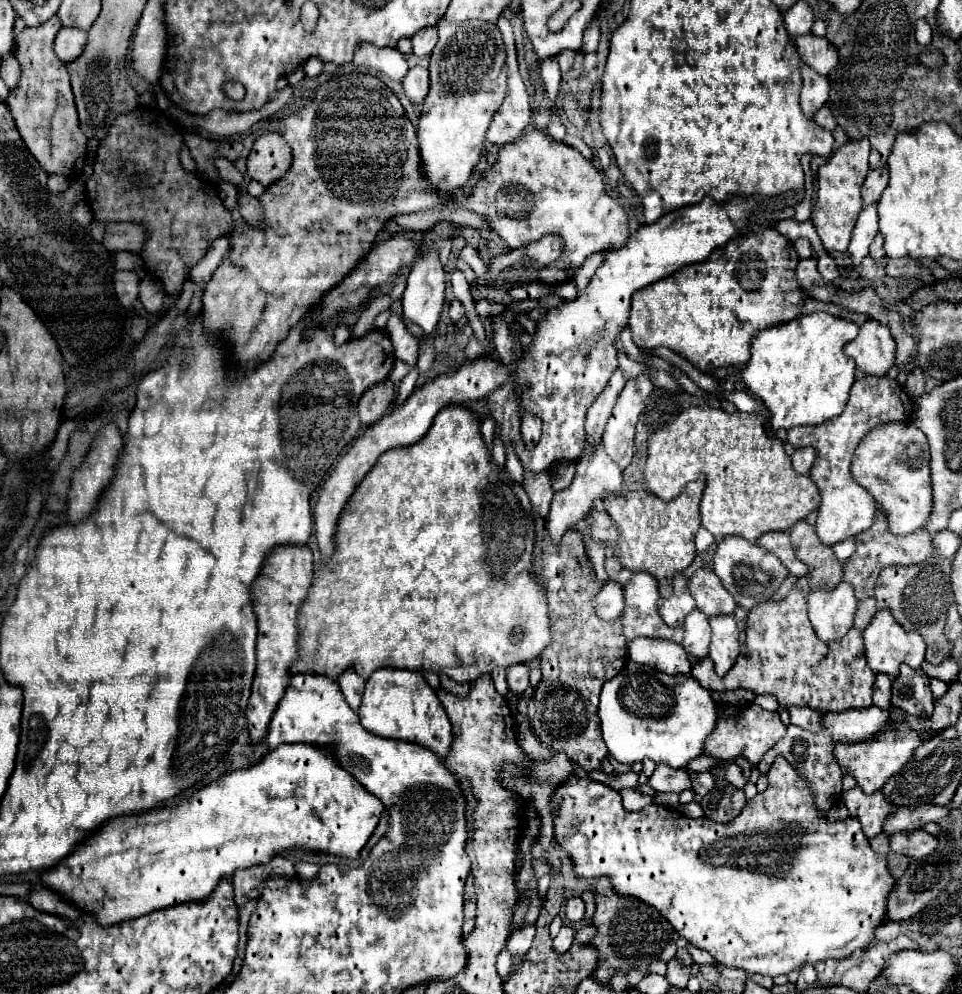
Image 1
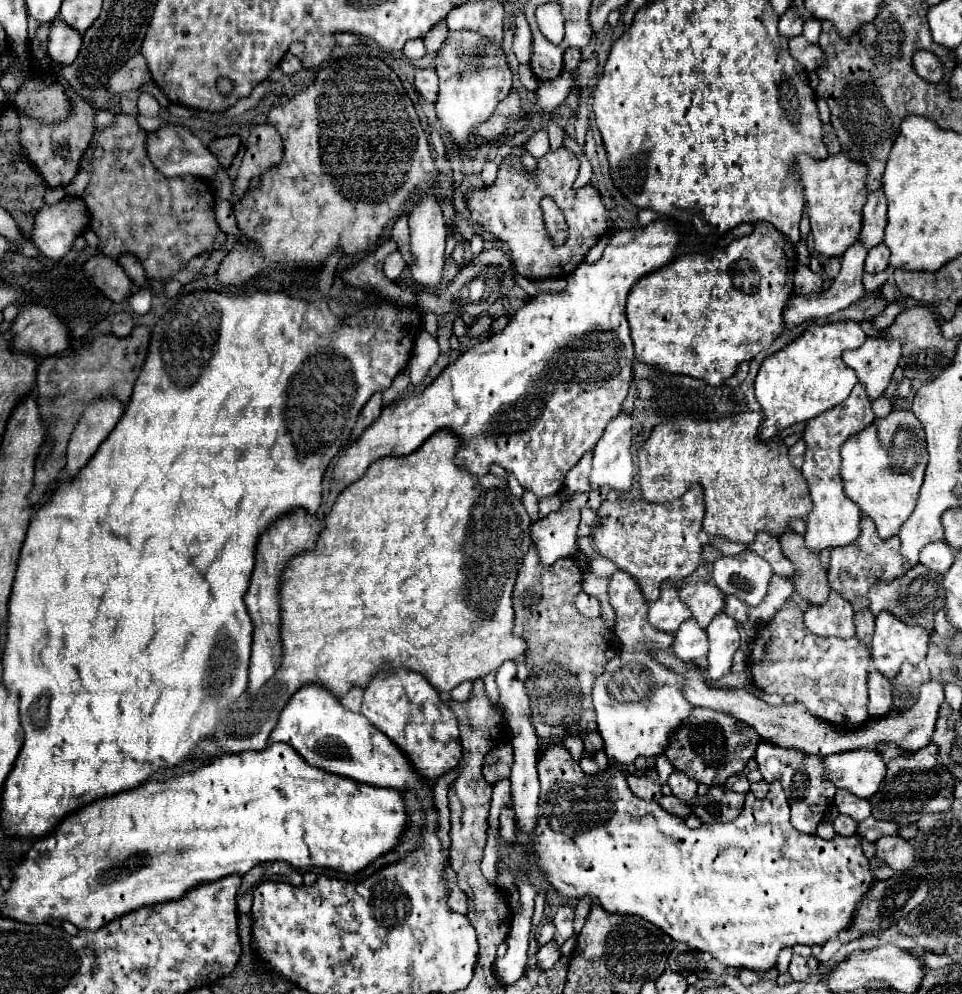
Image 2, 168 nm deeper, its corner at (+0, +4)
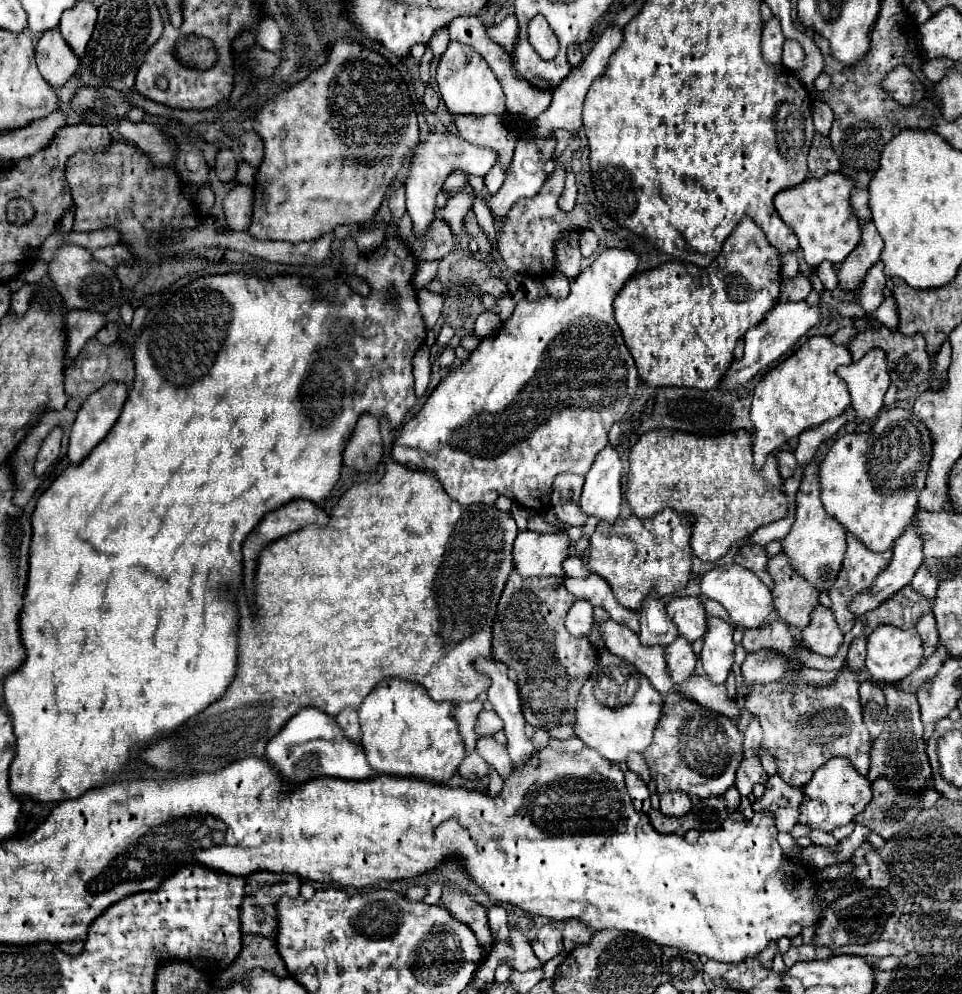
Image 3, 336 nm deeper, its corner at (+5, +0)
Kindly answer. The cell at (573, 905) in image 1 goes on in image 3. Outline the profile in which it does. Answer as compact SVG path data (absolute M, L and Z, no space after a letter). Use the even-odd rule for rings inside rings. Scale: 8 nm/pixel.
M543 925L537 929L535 939L531 941L533 951L541 963L547 963L563 951L563 937L555 925Z

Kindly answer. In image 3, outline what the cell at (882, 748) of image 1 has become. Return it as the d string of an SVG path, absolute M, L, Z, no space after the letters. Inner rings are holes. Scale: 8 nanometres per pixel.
M843 757L829 759L823 767L819 767L819 771L815 771L813 779L805 785L801 823L807 823L813 829L831 833L835 827L853 821L853 817L865 809L871 797L873 797L871 781L865 775L857 773L857 769Z

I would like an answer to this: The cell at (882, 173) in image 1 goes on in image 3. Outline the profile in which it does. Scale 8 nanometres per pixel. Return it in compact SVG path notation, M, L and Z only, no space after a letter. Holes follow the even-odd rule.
M867 221L863 225L863 237L859 247L855 247L849 257L843 261L841 269L839 269L839 285L847 291L853 291L855 287L861 285L867 269L879 261L883 249L883 239L879 235L879 231L875 229L873 221Z

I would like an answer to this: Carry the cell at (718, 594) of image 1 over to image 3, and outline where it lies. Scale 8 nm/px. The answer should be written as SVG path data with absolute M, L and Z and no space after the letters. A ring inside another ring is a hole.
M675 597L667 605L667 613L671 621L677 625L679 635L685 635L689 641L697 641L707 631L707 615L699 597Z

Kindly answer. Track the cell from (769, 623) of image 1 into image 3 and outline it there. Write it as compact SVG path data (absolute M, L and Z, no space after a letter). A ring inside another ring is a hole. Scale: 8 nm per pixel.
M795 657L789 659L789 671L775 683L753 687L749 695L751 707L765 707L765 713L753 711L759 719L765 719L765 737L761 749L769 749L779 767L779 775L791 785L805 785L811 775L827 763L831 757L845 757L857 767L859 773L869 769L871 735L863 725L859 703L859 671L847 663L841 667L837 679L825 687L813 687L807 683L795 683L793 677L803 671L803 663Z

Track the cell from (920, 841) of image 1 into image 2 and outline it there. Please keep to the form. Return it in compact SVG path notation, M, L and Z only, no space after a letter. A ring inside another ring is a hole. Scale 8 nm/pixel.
M880 837L876 841L876 857L894 871L908 871L914 865L916 853L912 845L900 837Z

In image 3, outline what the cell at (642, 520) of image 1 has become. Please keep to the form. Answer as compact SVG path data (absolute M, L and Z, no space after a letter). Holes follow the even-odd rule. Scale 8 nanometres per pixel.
M663 509L647 519L631 515L627 519L619 517L615 523L599 521L595 533L591 535L589 547L583 553L583 561L593 573L601 575L611 585L621 605L639 611L649 593L665 597L685 589L693 559L689 545L693 531L691 519L691 515L677 513L675 509Z

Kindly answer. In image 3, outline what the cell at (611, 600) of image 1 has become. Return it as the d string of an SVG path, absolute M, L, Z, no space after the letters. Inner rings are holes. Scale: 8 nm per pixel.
M575 601L567 613L565 627L571 635L589 635L593 623L593 605L585 601Z

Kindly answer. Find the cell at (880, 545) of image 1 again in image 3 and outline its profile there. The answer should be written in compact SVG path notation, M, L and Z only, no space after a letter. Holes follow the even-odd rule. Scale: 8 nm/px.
M847 533L847 551L845 551L845 559L843 559L843 565L841 565L841 571L829 591L831 595L831 601L833 601L833 613L835 613L835 619L841 627L843 633L849 633L853 629L853 623L855 623L855 617L853 613L849 611L849 603L851 599L857 595L857 593L863 593L867 589L871 589L871 585L875 583L877 575L883 571L883 567L889 565L891 561L891 555L893 551L883 551L883 553L875 553L867 547L863 547L863 543L853 535L853 533Z

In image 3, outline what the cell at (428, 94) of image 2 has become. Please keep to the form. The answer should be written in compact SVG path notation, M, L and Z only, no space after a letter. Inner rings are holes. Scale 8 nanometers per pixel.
M427 85L427 87L425 87L423 105L425 105L429 111L435 111L435 109L437 109L437 105L439 105L439 93L437 93L437 87L435 87L435 85Z

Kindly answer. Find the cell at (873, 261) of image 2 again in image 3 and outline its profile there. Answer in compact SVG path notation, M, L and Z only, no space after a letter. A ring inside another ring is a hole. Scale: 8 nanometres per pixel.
M877 261L865 275L863 287L861 287L861 307L871 313L875 311L881 301L883 301L883 287L885 287L885 273L883 273L883 263Z

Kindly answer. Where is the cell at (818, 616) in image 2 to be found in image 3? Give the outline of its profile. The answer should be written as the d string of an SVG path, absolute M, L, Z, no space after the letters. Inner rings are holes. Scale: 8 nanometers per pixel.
M817 605L811 613L811 623L801 631L803 643L813 653L833 657L843 645L843 631L839 629L831 607Z

